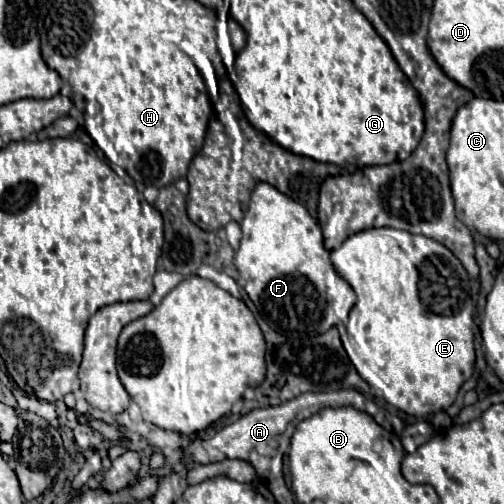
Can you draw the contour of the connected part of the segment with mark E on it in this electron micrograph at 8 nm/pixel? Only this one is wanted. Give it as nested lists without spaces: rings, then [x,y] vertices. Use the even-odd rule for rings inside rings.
[[[370,228],[346,238],[340,248],[332,250],[332,264],[358,296],[346,325],[352,344],[343,345],[359,375],[378,388],[388,404],[406,414],[426,416],[448,408],[460,386],[472,376],[476,360],[470,278],[460,260],[432,238],[394,228]]]

